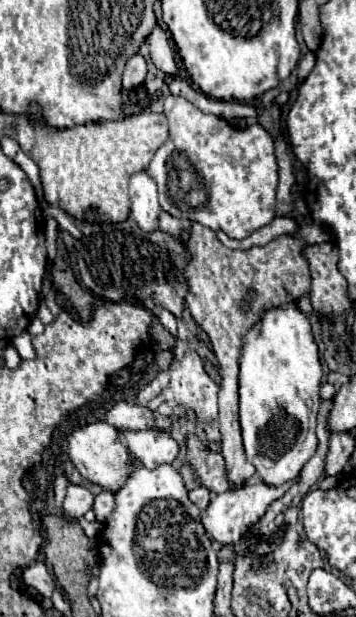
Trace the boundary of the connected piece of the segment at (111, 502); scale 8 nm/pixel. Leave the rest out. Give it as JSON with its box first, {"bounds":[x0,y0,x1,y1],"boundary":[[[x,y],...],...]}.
{"bounds":[93,492,115,522],"boundary":[[[101,492],[97,498],[95,498],[95,504],[93,504],[93,510],[97,514],[97,520],[103,522],[111,510],[115,508],[115,496],[111,492]]]}

